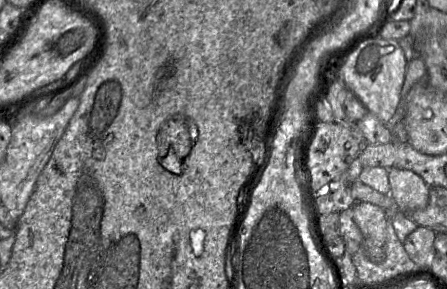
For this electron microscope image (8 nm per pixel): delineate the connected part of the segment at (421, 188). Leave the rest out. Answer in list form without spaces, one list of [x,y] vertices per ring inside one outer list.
[[[389,168],[390,194],[397,208],[409,212],[424,209],[429,202],[431,186],[407,169]]]

